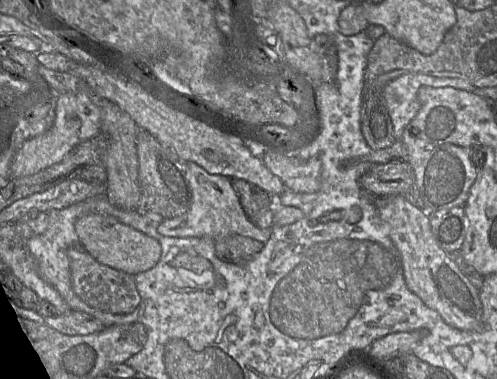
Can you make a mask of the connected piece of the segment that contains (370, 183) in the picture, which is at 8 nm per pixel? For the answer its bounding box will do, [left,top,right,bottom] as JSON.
[360,161,423,209]

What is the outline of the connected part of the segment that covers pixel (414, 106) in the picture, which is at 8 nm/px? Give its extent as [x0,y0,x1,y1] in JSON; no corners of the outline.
[383,73,477,140]

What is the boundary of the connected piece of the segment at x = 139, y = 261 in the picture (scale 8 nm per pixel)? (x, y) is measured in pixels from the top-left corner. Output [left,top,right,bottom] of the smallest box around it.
[75,213,160,275]

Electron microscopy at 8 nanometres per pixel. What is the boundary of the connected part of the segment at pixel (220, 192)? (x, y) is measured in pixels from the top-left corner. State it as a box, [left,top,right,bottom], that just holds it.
[157,162,272,243]

